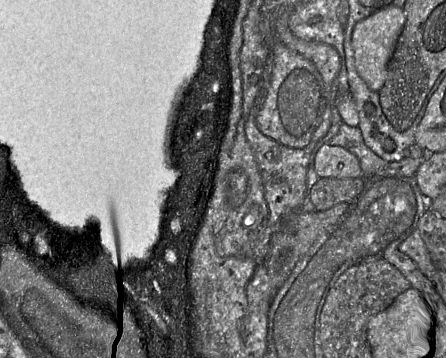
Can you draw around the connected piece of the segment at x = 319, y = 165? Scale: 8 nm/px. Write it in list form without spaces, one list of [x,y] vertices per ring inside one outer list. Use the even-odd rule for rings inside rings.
[[[323,145],[318,150],[313,165],[319,178],[361,177],[358,158],[341,146]]]

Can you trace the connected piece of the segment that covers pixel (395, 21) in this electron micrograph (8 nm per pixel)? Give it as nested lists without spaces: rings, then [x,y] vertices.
[[[388,5],[359,21],[353,28],[352,48],[358,75],[366,85],[379,94],[387,78],[388,63],[394,53],[398,38],[404,28],[406,15],[403,7]]]

